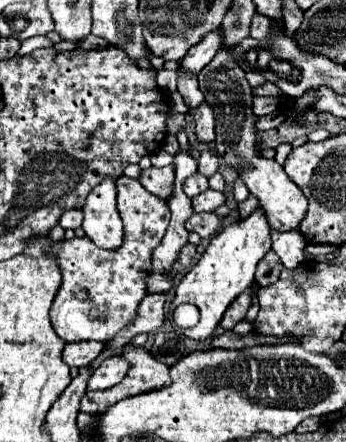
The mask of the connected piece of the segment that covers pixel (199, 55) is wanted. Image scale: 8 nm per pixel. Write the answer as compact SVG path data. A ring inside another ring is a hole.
M217 32L207 34L197 46L189 48L189 54L185 54L185 58L181 60L181 72L197 76L199 70L207 66L209 60L213 58L213 54L217 52L217 46L221 46L221 34Z

